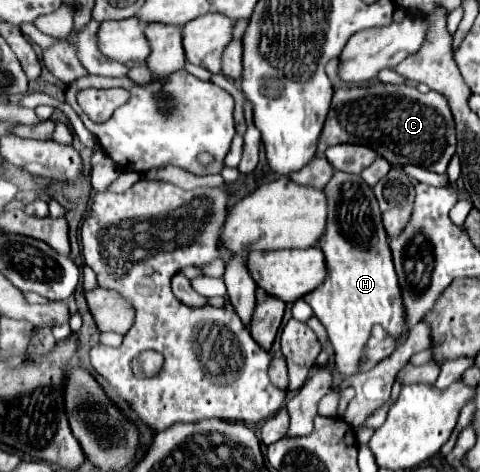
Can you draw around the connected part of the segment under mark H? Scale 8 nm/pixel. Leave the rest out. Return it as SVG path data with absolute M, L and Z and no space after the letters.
M336 171L324 191L328 195L328 231L324 233L324 239L320 239L320 249L324 251L326 259L330 259L330 273L326 275L324 283L316 287L316 291L304 295L304 301L314 309L314 315L326 327L328 339L334 347L336 371L342 377L352 377L360 373L360 363L364 359L364 349L372 327L382 325L396 341L404 341L408 337L408 319L374 191L364 183L364 179L360 179L360 175L348 175L344 171Z

